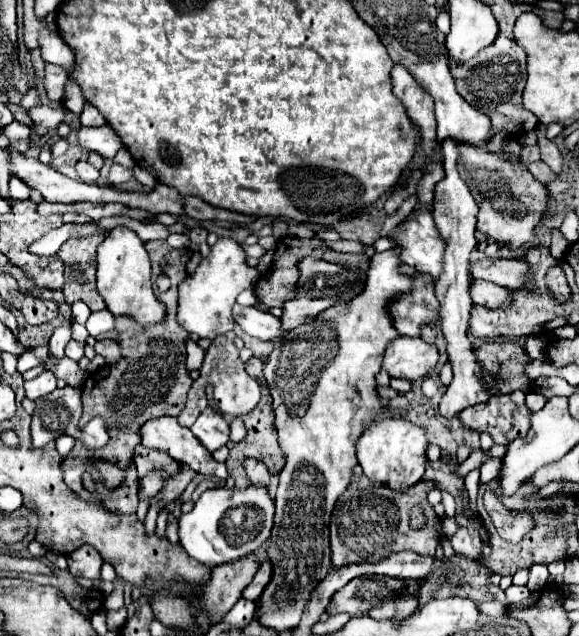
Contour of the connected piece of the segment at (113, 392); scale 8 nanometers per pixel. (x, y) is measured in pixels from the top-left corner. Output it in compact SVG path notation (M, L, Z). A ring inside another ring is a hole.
M149 241L145 243L145 249L149 257L161 257L167 261L167 273L171 275L171 289L161 295L161 301L167 305L167 317L159 325L153 325L151 329L139 329L135 321L129 317L117 317L115 319L115 341L121 347L121 359L113 365L105 365L99 371L87 375L83 383L83 417L79 421L79 427L85 427L93 417L103 417L109 443L101 449L101 458L105 461L115 463L119 470L126 476L125 487L119 487L115 491L107 491L104 482L101 482L101 475L95 466L85 466L87 458L91 453L87 447L77 441L73 451L65 457L63 473L67 485L86 501L98 501L105 503L115 513L135 513L139 503L139 477L133 463L135 447L141 443L141 427L157 417L177 417L181 409L185 407L187 391L191 389L191 375L185 367L187 351L185 341L189 339L189 333L177 323L177 287L187 277L187 261L191 257L189 249L173 249L165 241ZM84 472L91 473L92 479L96 482L95 491L88 491L83 487L82 475Z

